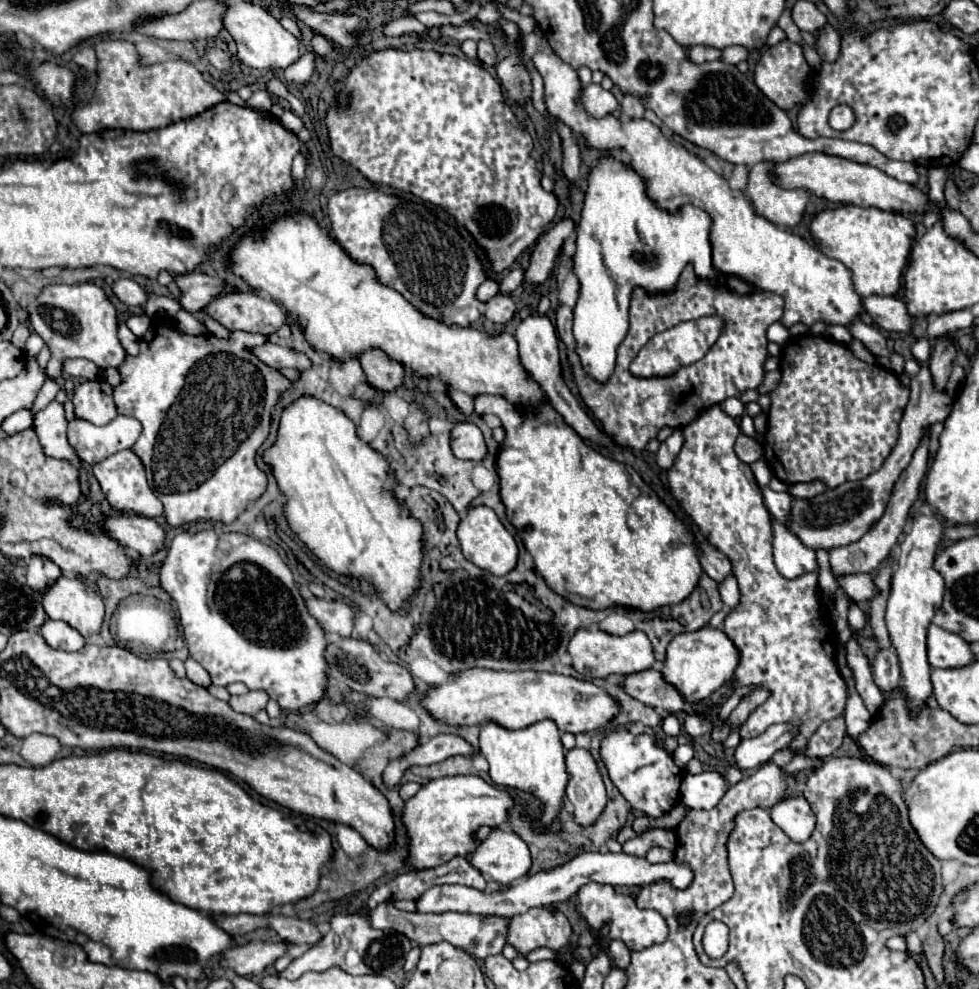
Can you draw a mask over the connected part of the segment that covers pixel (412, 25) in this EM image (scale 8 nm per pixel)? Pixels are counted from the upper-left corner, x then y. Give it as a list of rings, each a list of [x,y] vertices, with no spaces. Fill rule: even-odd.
[[[403,15],[394,21],[388,22],[383,28],[383,33],[392,37],[414,32],[420,34],[425,29],[427,29],[427,27],[415,17]]]

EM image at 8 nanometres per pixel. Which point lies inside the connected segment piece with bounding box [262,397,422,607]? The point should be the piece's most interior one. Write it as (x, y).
(340, 503)

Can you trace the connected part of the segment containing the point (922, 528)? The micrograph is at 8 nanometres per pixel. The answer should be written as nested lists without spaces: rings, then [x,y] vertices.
[[[918,515],[912,519],[912,529],[908,535],[902,537],[898,543],[900,557],[896,571],[892,575],[892,589],[886,609],[886,623],[890,631],[892,645],[900,659],[902,669],[902,689],[906,699],[910,699],[910,707],[922,707],[926,699],[932,695],[932,683],[930,683],[930,665],[926,659],[926,627],[930,625],[930,619],[942,605],[944,595],[944,579],[934,569],[934,557],[936,549],[942,541],[942,527],[944,521],[938,515]]]

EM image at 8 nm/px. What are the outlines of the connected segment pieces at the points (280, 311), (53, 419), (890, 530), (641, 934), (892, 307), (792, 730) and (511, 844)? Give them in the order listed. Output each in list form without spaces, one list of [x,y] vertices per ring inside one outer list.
[[[252,293],[218,297],[206,311],[230,331],[272,335],[286,323],[286,309],[282,305]]]
[[[52,401],[46,409],[42,409],[34,415],[34,431],[40,439],[46,455],[56,457],[56,459],[70,459],[82,473],[80,485],[82,485],[82,493],[86,495],[90,491],[88,477],[86,477],[86,471],[82,469],[78,455],[74,455],[74,451],[70,451],[70,443],[66,439],[66,425],[68,425],[68,421],[64,417],[64,405],[58,401]]]
[[[930,427],[924,429],[924,437],[922,437],[918,449],[914,451],[914,457],[912,457],[910,465],[902,471],[900,479],[896,481],[884,517],[882,517],[860,541],[850,543],[850,545],[846,545],[846,547],[834,547],[834,549],[830,549],[832,573],[834,573],[834,571],[846,571],[846,573],[874,571],[874,569],[888,557],[888,553],[892,551],[892,547],[898,543],[898,539],[900,539],[900,535],[902,535],[902,527],[904,527],[904,523],[906,523],[908,511],[910,511],[912,503],[916,501],[918,491],[920,491],[920,483],[922,483],[922,479],[924,479],[924,475],[926,475],[926,471],[928,471],[928,445],[930,445]]]
[[[602,883],[582,885],[576,893],[576,911],[586,919],[586,923],[594,931],[600,931],[604,925],[610,927],[606,939],[602,939],[606,947],[610,945],[610,941],[620,939],[630,951],[642,951],[654,943],[664,943],[668,935],[666,921],[662,919],[662,915],[658,915],[658,911],[638,909],[632,895],[618,895],[612,885],[602,885]]]
[[[872,295],[864,297],[862,303],[866,303],[866,311],[872,315],[878,327],[886,331],[896,333],[908,333],[914,327],[914,315],[908,313],[906,301],[896,297],[884,297],[884,295]]]
[[[776,723],[770,725],[762,735],[752,739],[742,739],[736,747],[734,759],[740,769],[754,769],[762,763],[770,761],[772,755],[790,745],[790,741],[798,735],[798,727],[792,723]]]
[[[482,827],[478,829],[478,839],[480,845],[472,853],[470,863],[482,871],[482,875],[494,879],[502,887],[528,875],[532,865],[530,851],[516,833]]]

